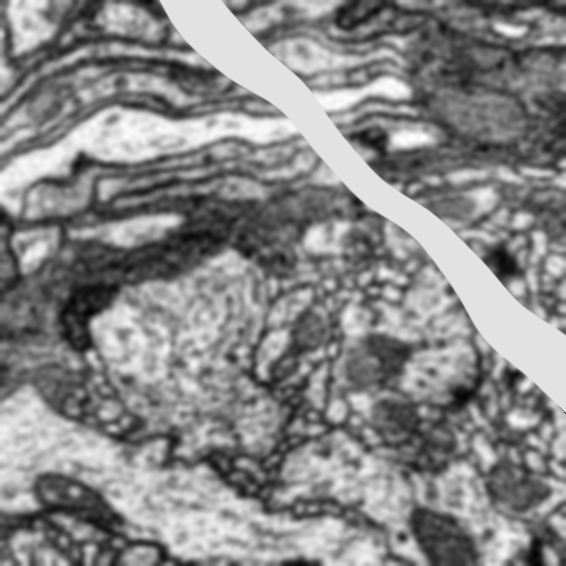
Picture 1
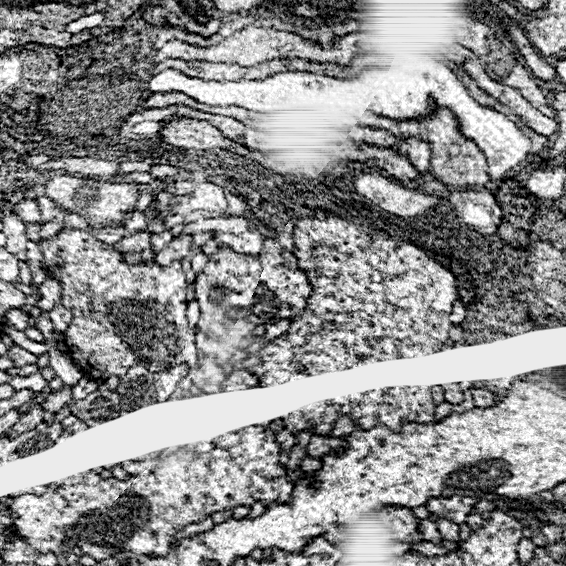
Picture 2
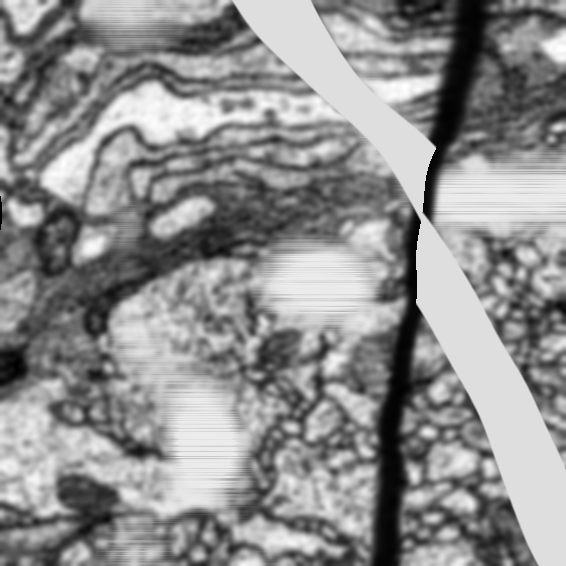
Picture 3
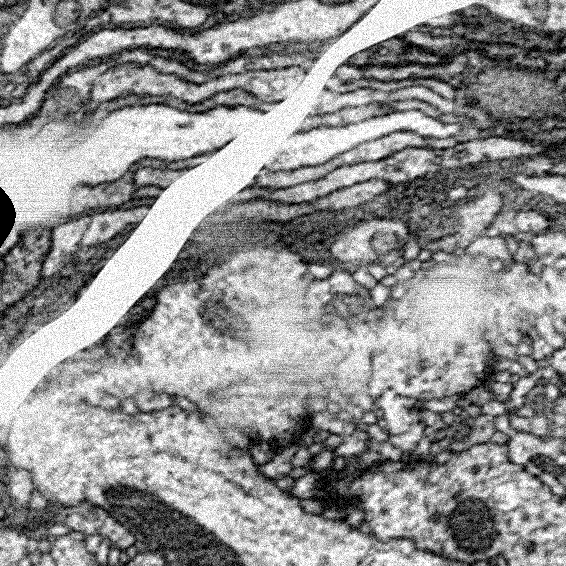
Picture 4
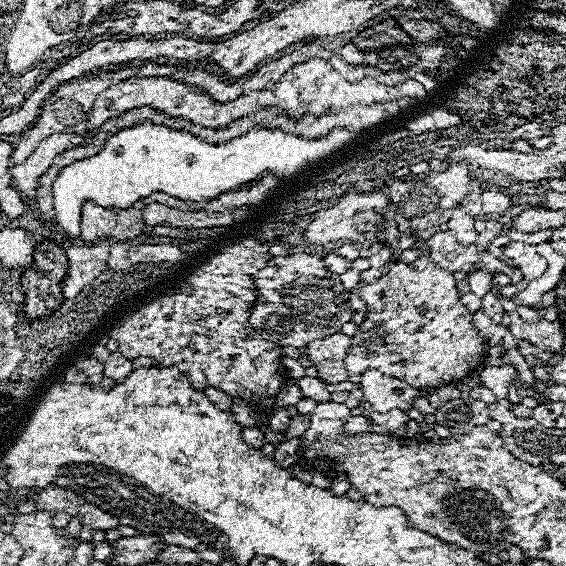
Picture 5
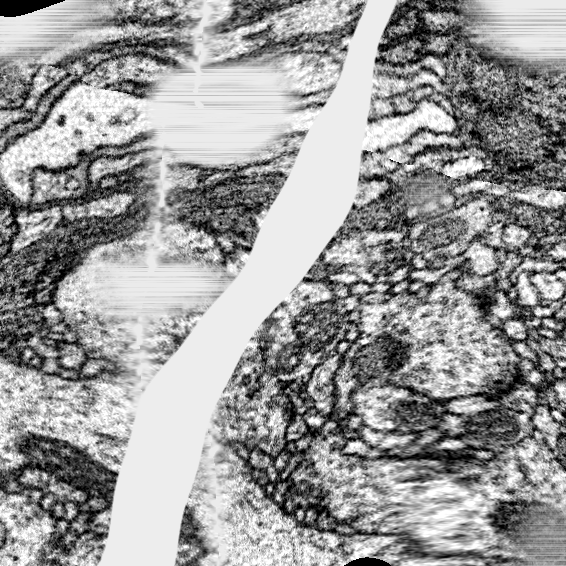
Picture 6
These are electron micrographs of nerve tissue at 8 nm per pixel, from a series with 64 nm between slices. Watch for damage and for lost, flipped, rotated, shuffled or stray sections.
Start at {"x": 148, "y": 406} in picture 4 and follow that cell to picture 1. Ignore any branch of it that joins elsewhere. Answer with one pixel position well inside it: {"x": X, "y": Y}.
{"x": 107, "y": 413}

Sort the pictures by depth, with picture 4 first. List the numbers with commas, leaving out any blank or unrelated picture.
4, 5, 6, 1, 2, 3

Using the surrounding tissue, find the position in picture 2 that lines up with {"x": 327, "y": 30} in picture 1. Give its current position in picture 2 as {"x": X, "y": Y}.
{"x": 223, "y": 29}

